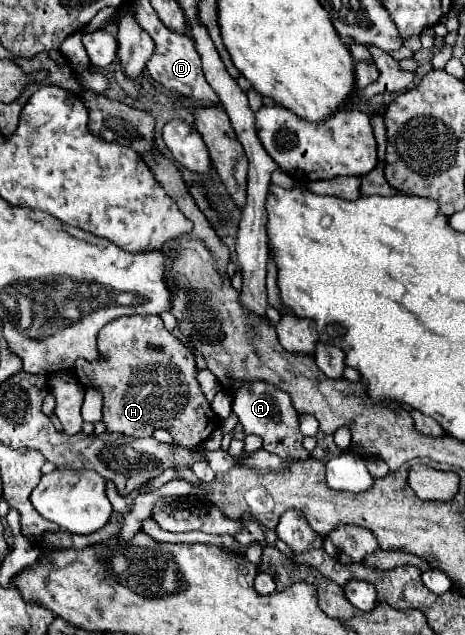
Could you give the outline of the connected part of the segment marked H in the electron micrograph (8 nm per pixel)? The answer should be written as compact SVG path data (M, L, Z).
M118 317L98 333L98 345L106 359L98 363L78 359L74 375L86 387L100 387L108 431L126 437L150 437L156 429L166 429L178 445L194 449L218 429L218 417L196 379L194 351L166 331L160 317Z

